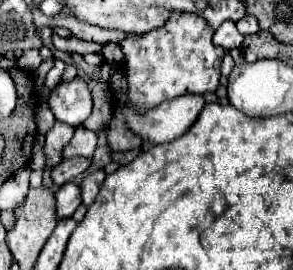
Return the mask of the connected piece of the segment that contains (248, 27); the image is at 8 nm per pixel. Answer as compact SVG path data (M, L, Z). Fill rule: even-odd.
M244 16L242 20L238 20L236 22L236 26L238 26L238 30L240 30L240 34L254 34L254 32L258 32L260 28L258 28L258 22L256 22L256 18L254 16Z

